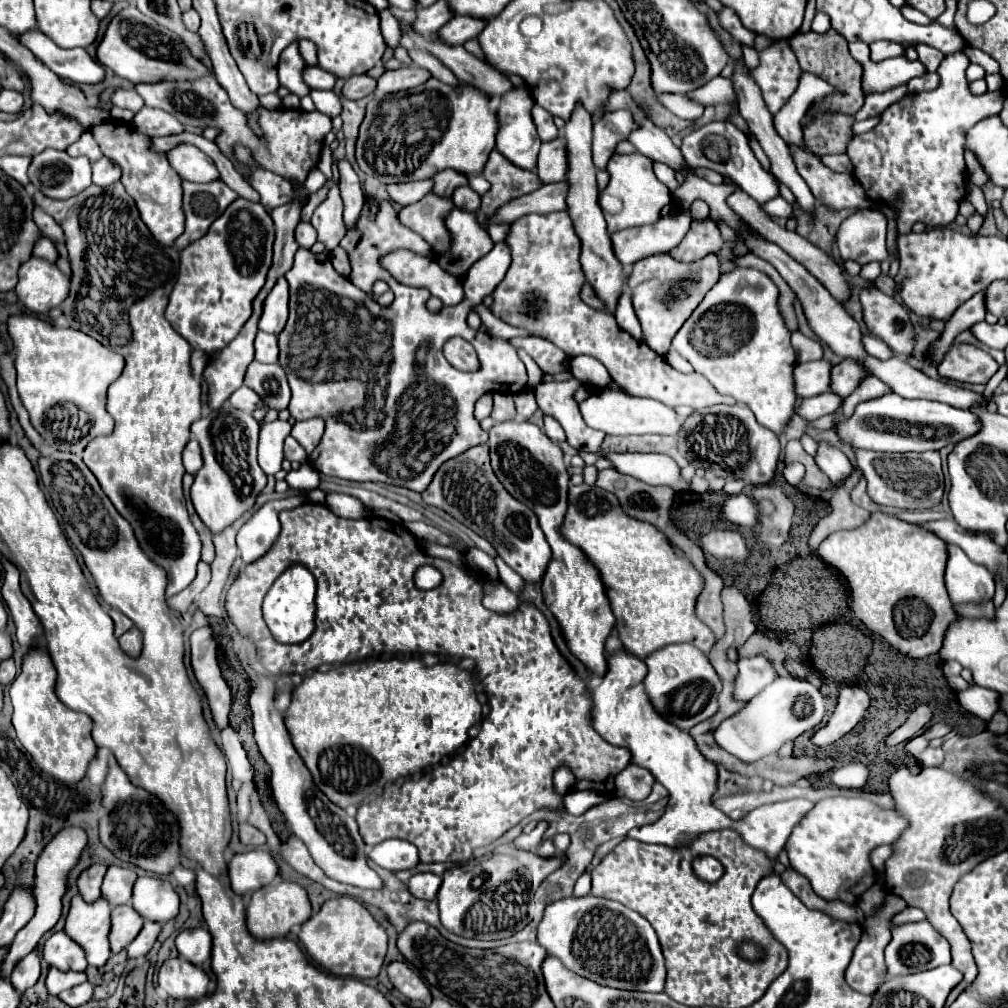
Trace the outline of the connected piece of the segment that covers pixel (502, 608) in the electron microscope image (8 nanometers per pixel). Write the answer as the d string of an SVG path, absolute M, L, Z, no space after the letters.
M488 581L484 585L486 595L482 599L482 605L486 609L492 609L496 613L512 613L518 607L518 595L514 591L510 591L504 583L500 581Z

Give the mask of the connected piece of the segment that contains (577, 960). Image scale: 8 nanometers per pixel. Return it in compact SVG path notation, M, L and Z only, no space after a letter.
M568 897L554 901L546 907L544 919L538 925L538 943L554 957L558 957L570 971L592 979L600 985L614 989L630 989L630 991L648 991L662 993L666 983L666 965L664 955L660 951L658 937L652 925L638 915L636 911L624 907L622 903L600 899L600 897Z

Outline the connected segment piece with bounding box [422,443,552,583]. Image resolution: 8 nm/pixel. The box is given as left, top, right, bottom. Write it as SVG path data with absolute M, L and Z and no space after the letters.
M476 445L448 459L436 471L432 483L422 495L424 503L450 513L456 521L488 539L498 555L528 583L538 583L550 561L550 545L536 521L532 509L514 499L492 471L488 445Z

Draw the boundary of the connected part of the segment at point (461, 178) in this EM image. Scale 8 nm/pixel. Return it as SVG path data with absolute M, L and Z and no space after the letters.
M444 169L438 175L434 175L434 189L432 191L438 195L444 195L444 197L450 197L452 191L460 185L468 185L468 177L454 171L454 169Z

